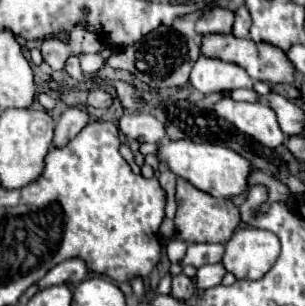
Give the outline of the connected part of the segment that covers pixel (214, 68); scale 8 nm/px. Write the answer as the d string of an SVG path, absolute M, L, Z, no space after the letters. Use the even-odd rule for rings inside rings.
M200 55L200 59L196 61L192 73L190 73L190 85L208 95L208 93L220 93L220 91L228 91L228 89L252 89L252 79L250 75L234 65L234 63L226 63L220 59L208 59L204 55Z

